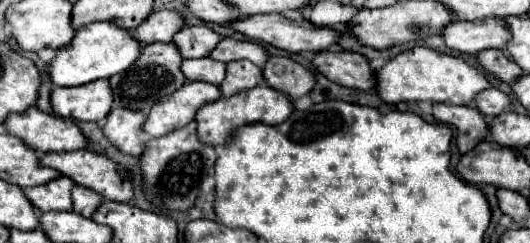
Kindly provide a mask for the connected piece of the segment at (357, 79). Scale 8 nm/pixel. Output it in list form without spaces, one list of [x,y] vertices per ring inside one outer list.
[[[343,49],[321,51],[313,57],[313,65],[317,67],[319,73],[323,73],[327,79],[339,85],[375,93],[375,85],[377,85],[375,73],[369,67],[367,57],[359,53],[343,51]]]

